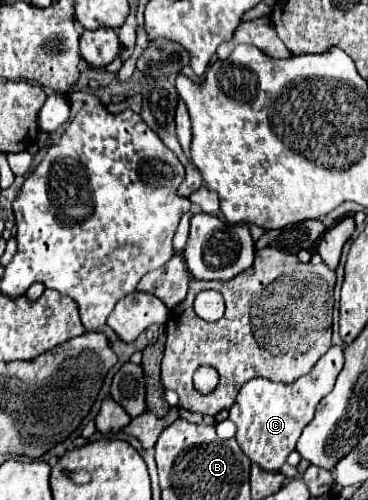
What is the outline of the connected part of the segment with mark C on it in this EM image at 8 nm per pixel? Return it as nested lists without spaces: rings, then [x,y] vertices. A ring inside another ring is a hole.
[[[331,345],[307,375],[289,385],[273,383],[269,379],[247,381],[241,387],[233,407],[229,409],[229,419],[237,425],[235,439],[243,453],[261,469],[279,469],[287,461],[287,455],[295,449],[295,443],[305,425],[309,425],[313,419],[317,403],[329,393],[329,389],[333,389],[343,363],[343,347]]]

